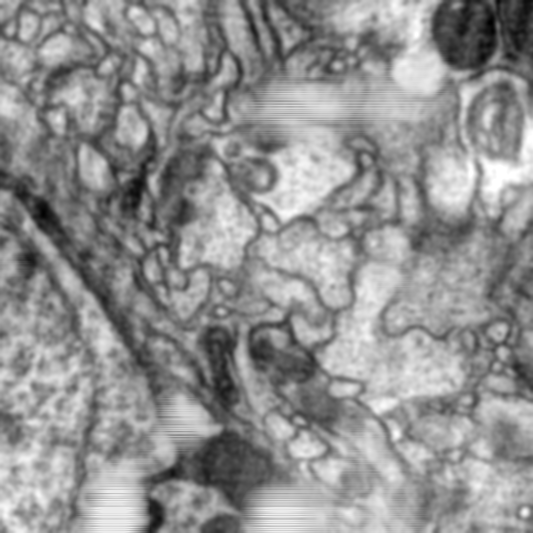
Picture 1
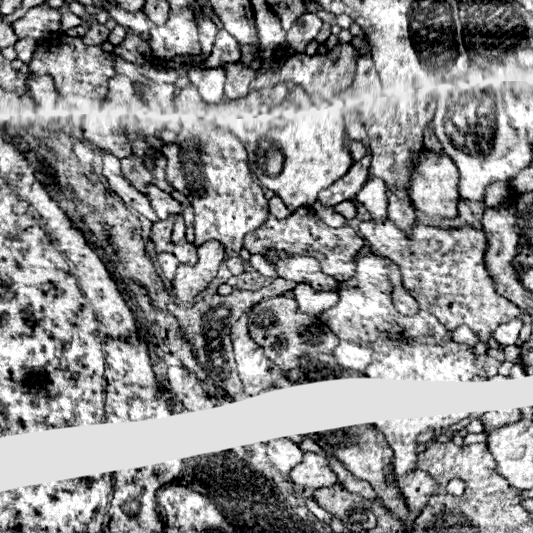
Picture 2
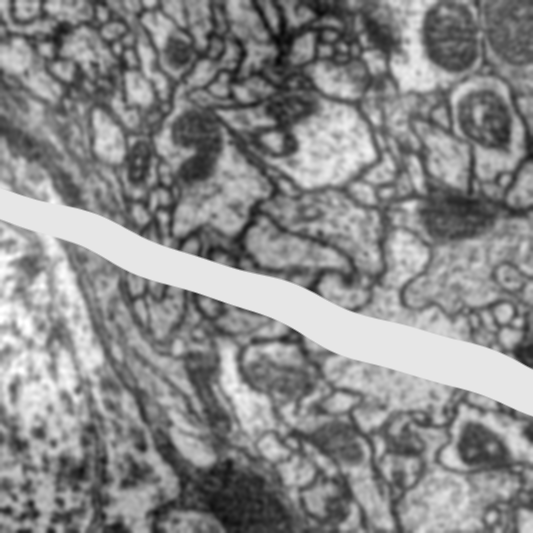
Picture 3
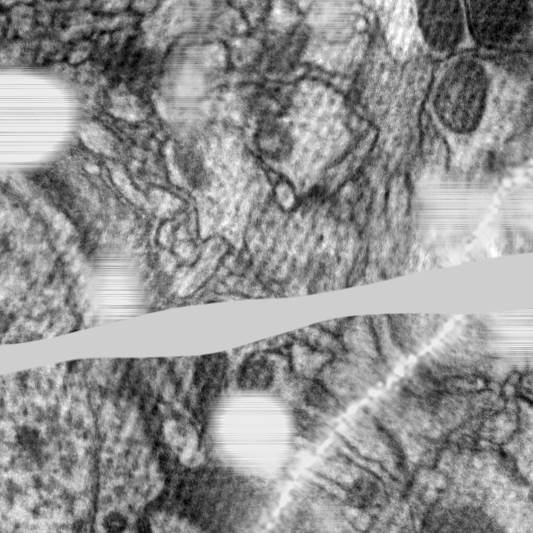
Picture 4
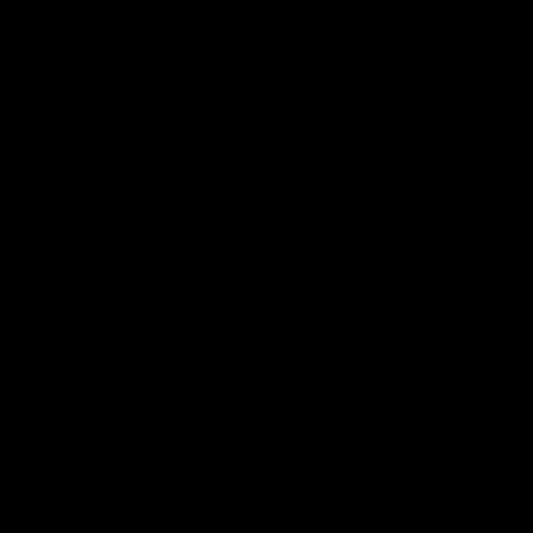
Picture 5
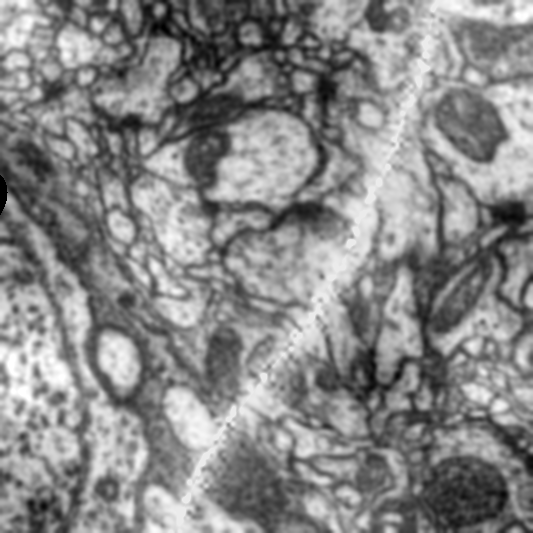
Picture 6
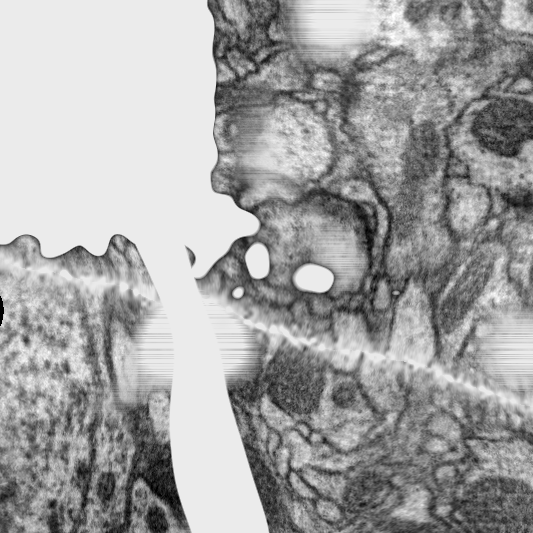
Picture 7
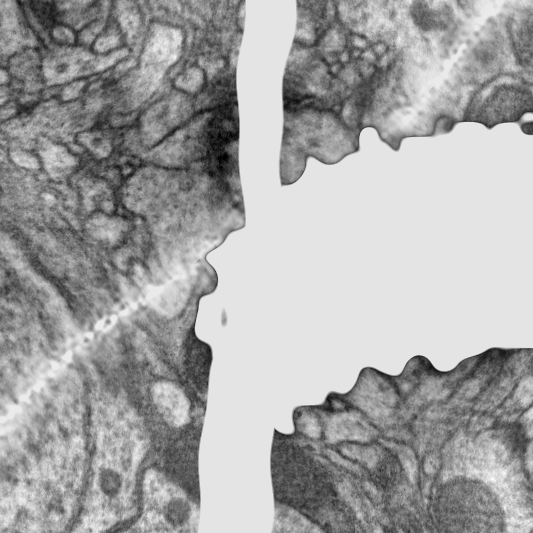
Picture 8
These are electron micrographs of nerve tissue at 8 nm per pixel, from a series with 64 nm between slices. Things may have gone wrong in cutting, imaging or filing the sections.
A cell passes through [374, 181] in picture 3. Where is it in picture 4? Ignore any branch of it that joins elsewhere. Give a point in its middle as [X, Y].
[334, 177]

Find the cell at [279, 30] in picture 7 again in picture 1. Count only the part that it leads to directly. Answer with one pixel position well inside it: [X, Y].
[291, 34]

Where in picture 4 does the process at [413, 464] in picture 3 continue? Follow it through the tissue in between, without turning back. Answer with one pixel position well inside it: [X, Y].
[428, 484]

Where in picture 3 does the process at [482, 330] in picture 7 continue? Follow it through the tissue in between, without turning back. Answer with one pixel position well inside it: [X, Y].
[503, 310]

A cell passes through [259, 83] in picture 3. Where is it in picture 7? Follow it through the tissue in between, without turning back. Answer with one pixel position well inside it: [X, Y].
[241, 64]

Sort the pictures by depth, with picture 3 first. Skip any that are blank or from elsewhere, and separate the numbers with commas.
3, 1, 2, 4, 8, 6, 7

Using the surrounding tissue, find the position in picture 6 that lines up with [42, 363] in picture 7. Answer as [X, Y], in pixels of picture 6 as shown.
[10, 370]

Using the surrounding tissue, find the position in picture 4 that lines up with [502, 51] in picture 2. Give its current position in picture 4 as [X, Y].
[507, 32]

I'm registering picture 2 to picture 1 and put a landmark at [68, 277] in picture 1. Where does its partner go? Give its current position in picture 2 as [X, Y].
[68, 233]

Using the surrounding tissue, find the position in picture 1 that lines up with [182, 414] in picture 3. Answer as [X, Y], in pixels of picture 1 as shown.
[194, 383]

